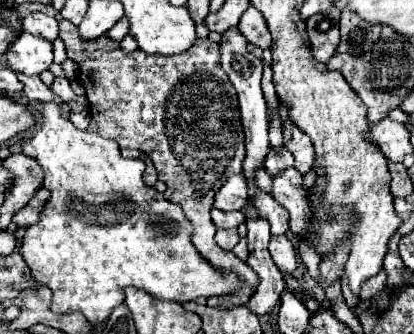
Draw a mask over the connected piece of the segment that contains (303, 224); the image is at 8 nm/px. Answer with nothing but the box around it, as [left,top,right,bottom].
[273,168,313,236]

